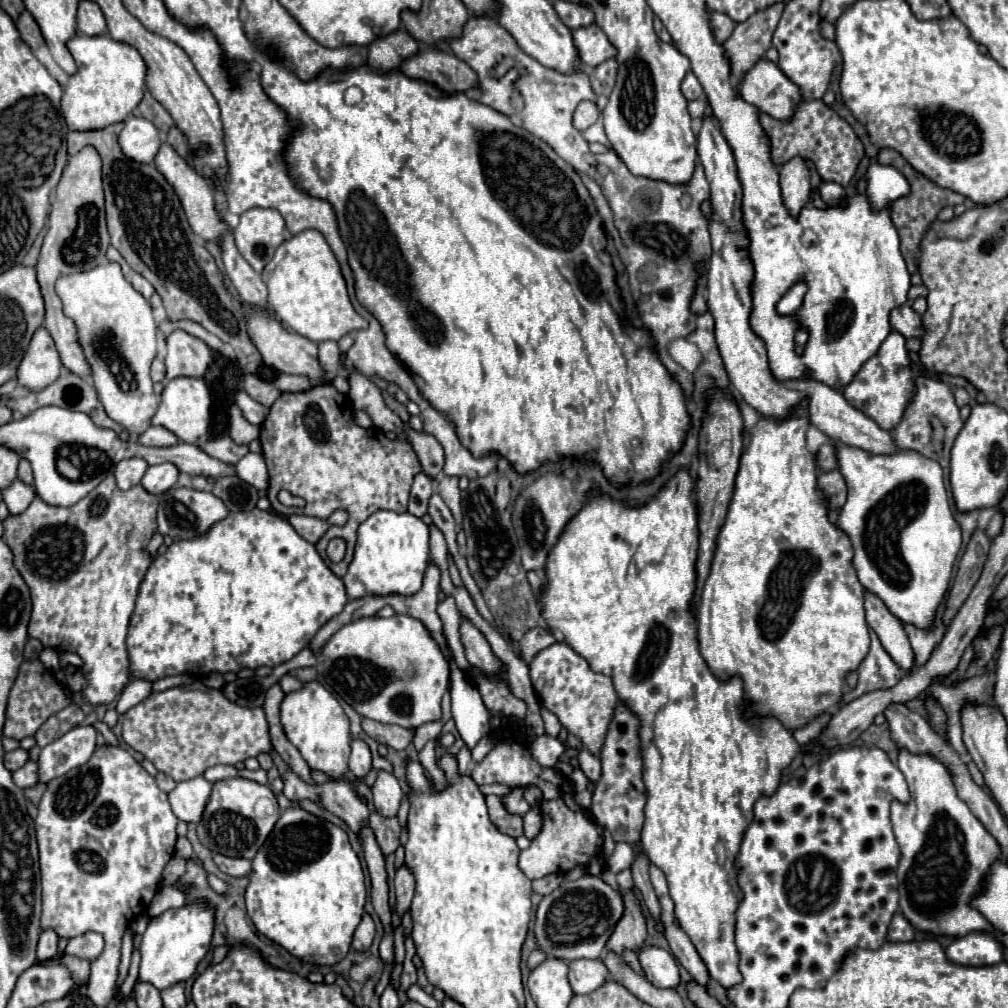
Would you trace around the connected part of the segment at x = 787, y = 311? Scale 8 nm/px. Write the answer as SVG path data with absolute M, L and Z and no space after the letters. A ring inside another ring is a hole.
M806 282L794 284L794 286L778 300L776 312L782 314L782 316L792 316L792 314L796 314L796 312L800 310L800 306L802 306L802 300L804 300L804 294L806 294L806 292L808 292Z

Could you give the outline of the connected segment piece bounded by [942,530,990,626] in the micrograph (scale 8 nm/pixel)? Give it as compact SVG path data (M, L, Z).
M976 530L962 560L960 560L960 568L958 568L954 586L946 598L946 610L942 614L944 626L948 626L952 622L952 618L958 614L960 606L966 602L970 590L978 582L982 568L984 568L984 562L988 558L988 550L990 550L988 536L984 534L984 530Z

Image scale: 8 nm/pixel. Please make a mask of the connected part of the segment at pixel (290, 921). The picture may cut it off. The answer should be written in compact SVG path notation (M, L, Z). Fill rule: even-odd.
M302 808L282 810L274 830L270 832L264 846L252 860L250 884L246 888L248 916L270 940L284 946L296 958L310 964L336 964L340 962L352 942L352 934L360 924L366 902L364 872L356 852L350 846L348 834L328 820L312 816Z

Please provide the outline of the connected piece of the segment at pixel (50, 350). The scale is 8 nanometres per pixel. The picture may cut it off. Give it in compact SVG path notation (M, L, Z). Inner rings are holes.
M40 326L34 332L28 344L28 350L18 366L16 382L32 392L40 392L58 378L60 368L62 368L62 362L58 358L54 340L48 334L48 330Z

